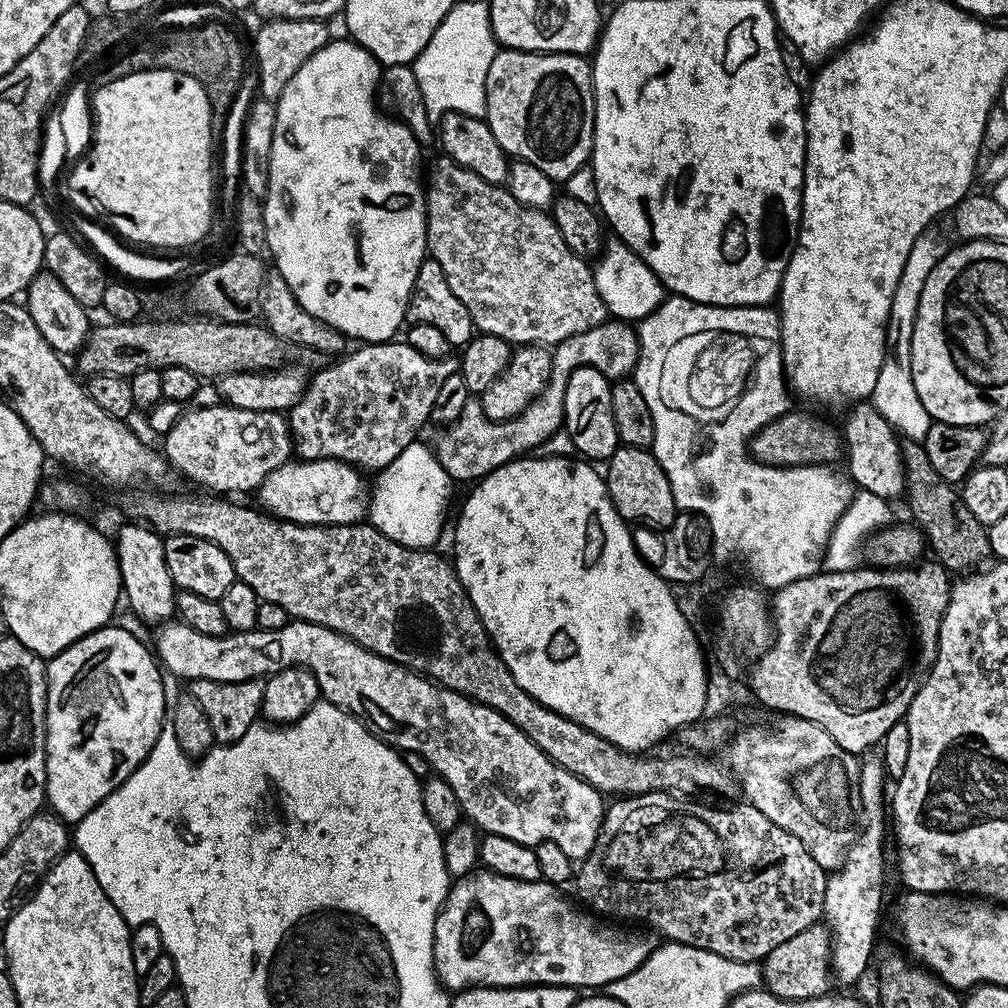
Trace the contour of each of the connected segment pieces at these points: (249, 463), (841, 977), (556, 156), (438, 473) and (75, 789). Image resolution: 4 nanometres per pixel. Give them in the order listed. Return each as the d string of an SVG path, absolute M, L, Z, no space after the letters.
M217 402L211 406L196 406L193 407L193 412L185 411L174 422L174 426L170 426L168 432L163 433L164 448L162 447L162 455L173 469L176 468L188 480L193 480L196 484L201 484L201 489L211 490L216 494L232 494L228 492L248 492L259 489L260 483L266 478L266 474L270 474L270 470L278 470L278 466L282 466L293 455L294 445L292 443L292 430L288 427L287 419L278 412L255 412L254 410L242 410L241 408L233 408L225 406L223 403Z
M869 755L860 765L860 808L862 827L854 843L850 846L848 857L841 868L828 876L823 919L832 934L832 966L830 976L840 984L856 984L864 976L868 963L872 960L872 947L876 944L876 927L880 924L880 907L884 904L884 820L886 824L886 792L884 796L884 762L879 755Z
M517 48L497 51L486 73L486 110L488 121L498 146L509 157L538 166L553 182L563 182L589 163L594 138L596 99L592 89L592 65L583 55L574 52L523 52Z
M413 442L394 458L384 468L379 469L376 485L371 485L370 499L368 502L367 519L376 527L379 532L386 534L394 542L398 542L407 548L423 548L425 550L436 546L440 540L440 535L444 532L444 515L448 512L448 499L452 496L454 481L446 470L442 470L442 462L438 462L435 451L428 448L421 442Z
M105 626L96 632L86 634L81 640L76 640L66 650L62 650L57 656L51 657L47 661L46 671L48 674L48 701L46 702L46 742L44 743L44 769L46 770L46 804L55 815L65 822L75 822L86 818L94 806L98 806L108 795L141 764L150 754L154 742L162 735L166 728L166 704L164 708L164 680L160 677L162 673L161 665L157 657L132 632L127 632L124 628L112 628Z

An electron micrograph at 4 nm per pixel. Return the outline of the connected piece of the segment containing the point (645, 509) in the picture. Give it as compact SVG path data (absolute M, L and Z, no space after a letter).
M621 446L606 461L606 468L608 497L624 521L637 520L640 524L653 524L659 530L667 530L677 523L678 509L674 502L674 490L670 490L670 482L662 466L649 449Z

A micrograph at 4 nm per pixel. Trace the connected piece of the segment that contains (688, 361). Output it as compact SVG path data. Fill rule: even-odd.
M669 295L661 304L650 313L646 319L639 321L638 335L640 337L640 357L634 369L634 379L638 390L647 400L652 399L655 392L660 397L666 398L667 405L682 408L682 404L690 404L686 400L686 380L688 374L694 374L692 362L696 354L710 342L714 332L726 332L726 342L734 342L734 332L738 334L738 340L754 342L754 348L760 350L760 420L763 424L769 424L777 420L789 411L788 396L789 389L786 387L784 374L784 359L780 349L780 318L771 307L761 306L758 308L716 308L713 304L699 304L693 300L687 300L685 296Z

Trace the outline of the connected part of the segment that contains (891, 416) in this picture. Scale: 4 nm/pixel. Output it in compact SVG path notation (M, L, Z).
M929 230L916 239L914 246L910 246L910 258L906 258L906 266L902 266L902 278L898 278L898 290L894 290L894 302L890 302L882 368L878 374L878 383L870 397L876 409L894 430L907 439L919 442L923 441L932 419L914 387L912 335L918 314L918 302L922 298L922 286L926 286L930 270L934 270L934 266L946 251L946 244L943 244L934 232Z

